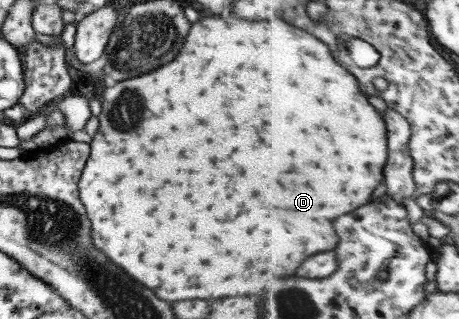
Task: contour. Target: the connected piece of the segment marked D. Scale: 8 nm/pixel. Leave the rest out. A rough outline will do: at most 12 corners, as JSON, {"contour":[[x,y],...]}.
{"contour":[[203,17],[105,87],[91,241],[259,293],[371,201],[386,119],[323,41]]}

